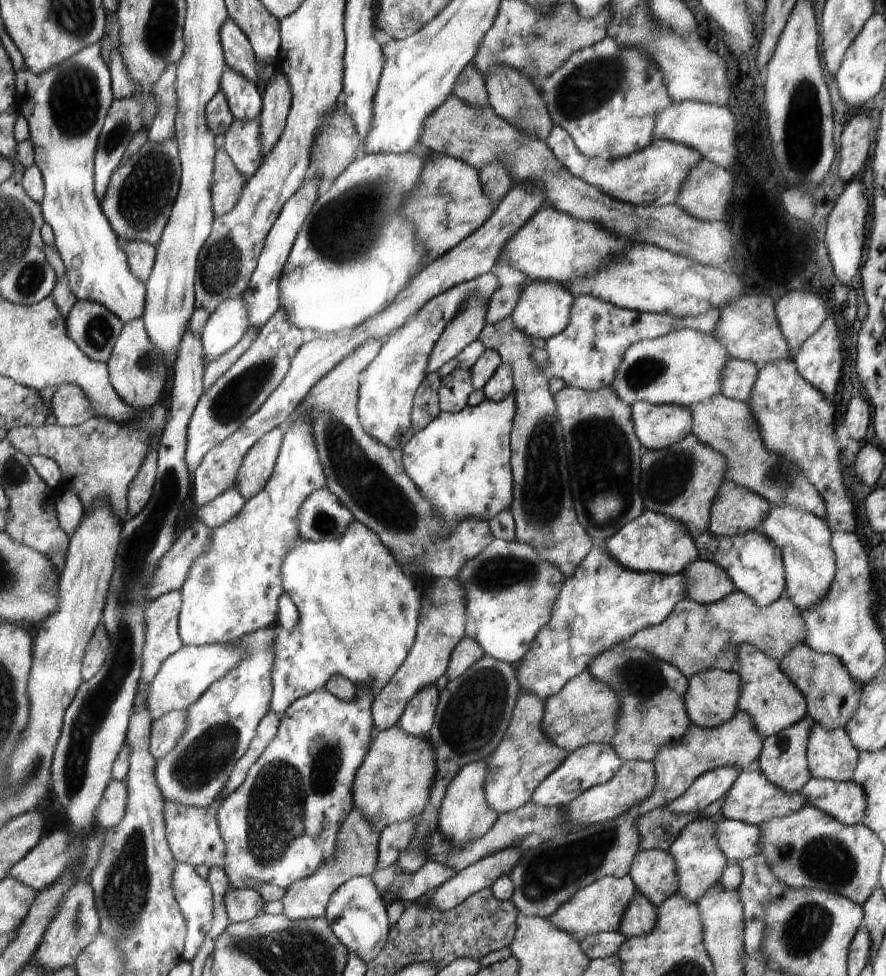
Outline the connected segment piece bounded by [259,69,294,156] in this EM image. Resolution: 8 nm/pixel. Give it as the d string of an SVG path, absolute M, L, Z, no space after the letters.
M277 69L276 80L268 82L262 92L263 110L260 114L262 123L263 153L270 154L270 150L280 139L284 130L286 116L291 110L292 97L291 83L286 76Z

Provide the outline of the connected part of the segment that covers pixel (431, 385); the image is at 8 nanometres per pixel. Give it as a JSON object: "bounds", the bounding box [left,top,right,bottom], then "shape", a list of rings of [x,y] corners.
{"bounds":[411,370,441,432],"shape":[[[438,370],[427,372],[426,380],[415,393],[414,412],[411,413],[412,430],[415,432],[424,430],[441,411],[438,400],[440,384],[441,377]]]}

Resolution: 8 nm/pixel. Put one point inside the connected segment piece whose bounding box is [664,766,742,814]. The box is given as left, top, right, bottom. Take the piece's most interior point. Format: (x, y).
(711, 787)

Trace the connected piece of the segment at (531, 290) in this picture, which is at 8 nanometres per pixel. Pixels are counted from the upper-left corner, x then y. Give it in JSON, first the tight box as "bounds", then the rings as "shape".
{"bounds":[510,280,575,340],"shape":[[[542,280],[531,281],[523,288],[519,304],[516,305],[510,317],[515,326],[522,330],[524,334],[531,335],[533,338],[548,340],[548,338],[562,333],[570,324],[574,302],[575,297],[571,294],[571,291],[562,287],[560,283]]]}

